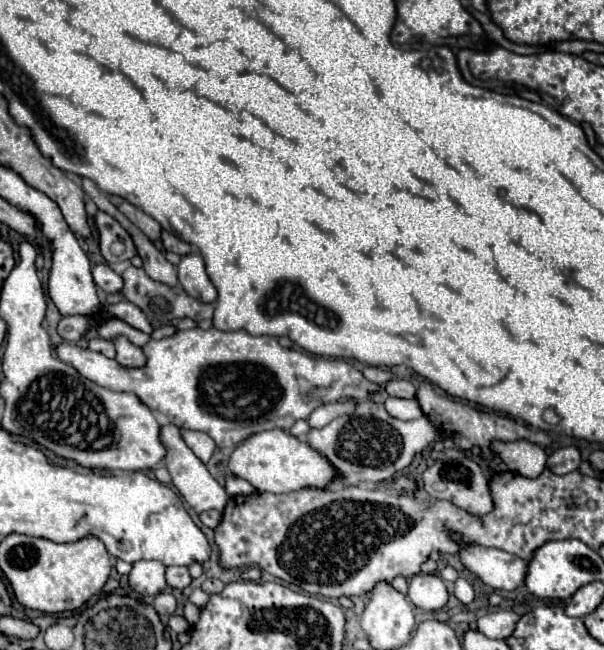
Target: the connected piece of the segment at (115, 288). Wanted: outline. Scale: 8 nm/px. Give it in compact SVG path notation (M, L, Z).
M102 263L94 265L92 277L94 277L94 283L108 293L118 293L122 289L122 277L118 273L114 273L108 265L102 265Z

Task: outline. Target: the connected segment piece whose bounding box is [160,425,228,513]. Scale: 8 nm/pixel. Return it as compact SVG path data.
M162 425L160 429L160 441L166 447L166 457L164 463L172 475L172 483L174 487L180 491L180 495L192 505L192 509L196 513L200 511L208 511L208 509L224 509L228 495L226 489L214 481L214 477L208 473L206 465L194 455L194 451L184 443L182 439L182 429L176 425Z

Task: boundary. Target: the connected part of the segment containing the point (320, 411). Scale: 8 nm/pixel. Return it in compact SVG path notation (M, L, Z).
M326 403L326 405L320 405L318 409L312 411L312 415L308 417L308 423L310 427L324 427L328 425L330 421L334 421L336 417L340 415L348 415L354 411L354 403Z

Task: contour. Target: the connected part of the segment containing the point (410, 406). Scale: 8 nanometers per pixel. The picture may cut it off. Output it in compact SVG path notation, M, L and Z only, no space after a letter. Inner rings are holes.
M388 397L384 407L388 409L388 413L396 419L402 421L410 421L416 417L422 417L422 409L418 405L416 399L398 399L398 397Z

